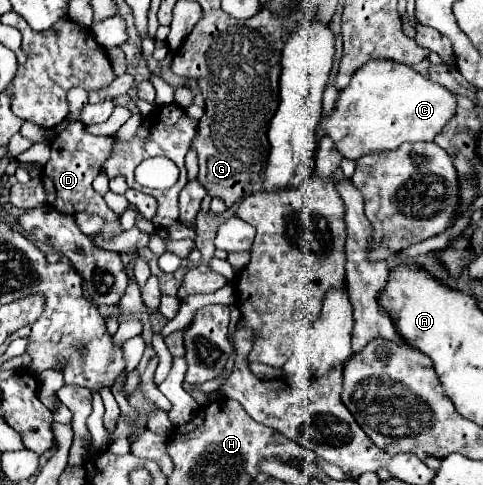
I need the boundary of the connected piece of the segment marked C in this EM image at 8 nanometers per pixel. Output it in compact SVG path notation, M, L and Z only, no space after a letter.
M371 59L361 69L357 69L345 89L341 89L333 111L321 119L321 127L327 137L333 139L337 151L343 157L359 159L373 151L387 151L397 149L403 143L415 141L433 141L433 137L441 131L441 127L453 117L455 111L455 97L453 93L417 73L413 67L391 61L391 59Z

